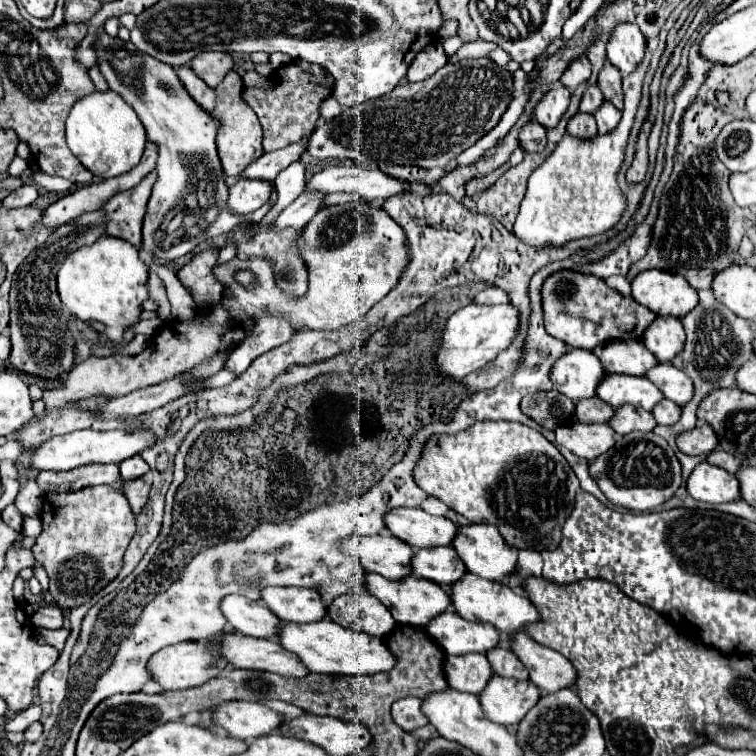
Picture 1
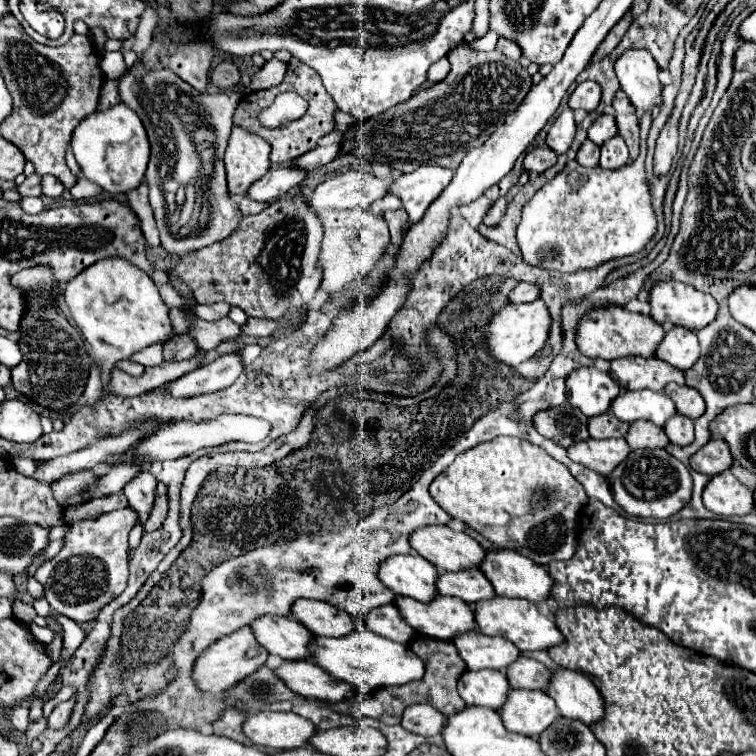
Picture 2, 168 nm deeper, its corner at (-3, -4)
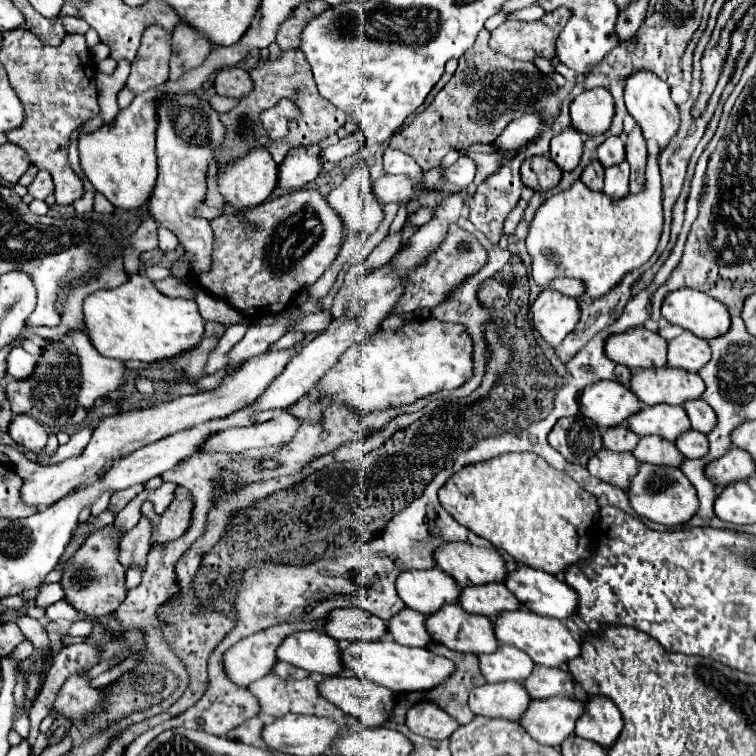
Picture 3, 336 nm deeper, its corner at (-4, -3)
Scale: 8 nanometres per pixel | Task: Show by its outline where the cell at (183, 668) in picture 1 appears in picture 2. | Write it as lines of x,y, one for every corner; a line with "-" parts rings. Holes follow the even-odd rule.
243,627
223,639
219,639
217,643
213,643
195,663
195,671
193,677
197,681
197,687
201,691
213,693
213,695
221,695
227,689
233,689
233,685
237,685
239,681
243,681
245,677
249,677
249,673
255,673
261,665
265,665
267,661
267,651
257,643
257,639
253,637
251,627

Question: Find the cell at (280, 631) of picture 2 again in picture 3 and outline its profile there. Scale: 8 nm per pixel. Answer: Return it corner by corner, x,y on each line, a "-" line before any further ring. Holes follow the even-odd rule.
302,630
282,640
276,650
276,658
290,662
320,676
336,676
342,670
338,660
338,642
324,632

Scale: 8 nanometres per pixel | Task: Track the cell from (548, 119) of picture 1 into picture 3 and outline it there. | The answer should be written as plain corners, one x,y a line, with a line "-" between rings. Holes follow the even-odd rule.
568,126
550,142
550,158
562,170
574,170
582,156
582,138
576,128

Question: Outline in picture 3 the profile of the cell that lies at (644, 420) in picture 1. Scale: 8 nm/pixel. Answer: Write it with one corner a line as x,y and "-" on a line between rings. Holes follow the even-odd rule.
642,436
638,446
634,448
634,456
640,462
650,464
666,464
666,466
680,466
682,454
674,446
674,442
664,440
660,436

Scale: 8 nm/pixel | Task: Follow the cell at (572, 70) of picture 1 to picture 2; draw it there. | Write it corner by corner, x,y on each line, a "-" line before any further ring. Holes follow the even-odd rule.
585,81
577,85
577,89
569,97
571,109
585,109
587,113
593,113
599,107
601,101
601,87
593,81

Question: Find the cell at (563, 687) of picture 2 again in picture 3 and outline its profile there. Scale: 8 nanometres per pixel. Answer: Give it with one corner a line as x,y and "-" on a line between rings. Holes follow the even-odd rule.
588,696
584,702
584,712
576,720
576,734
586,740
594,740
608,748
614,744
622,730
622,716
616,704
606,696

